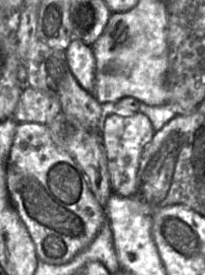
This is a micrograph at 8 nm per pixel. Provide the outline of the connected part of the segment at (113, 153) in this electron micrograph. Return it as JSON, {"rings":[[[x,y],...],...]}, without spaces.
{"rings":[[[108,110],[102,121],[102,142],[107,156],[107,166],[112,192],[132,196],[136,189],[136,177],[141,153],[151,141],[155,131],[150,119],[140,111],[119,113]]]}

